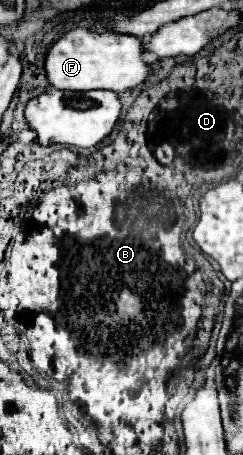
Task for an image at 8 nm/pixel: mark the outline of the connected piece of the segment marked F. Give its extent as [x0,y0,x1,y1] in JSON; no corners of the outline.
[45,28,149,92]

